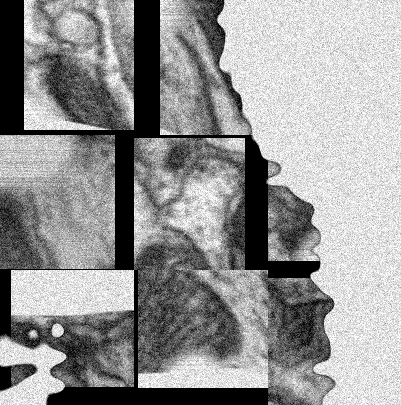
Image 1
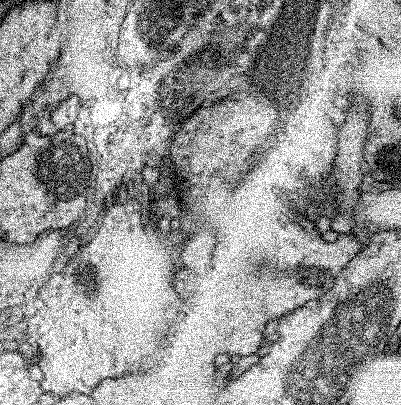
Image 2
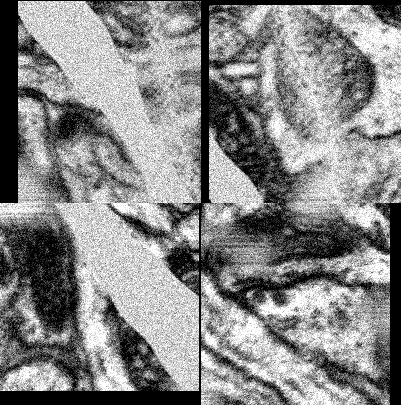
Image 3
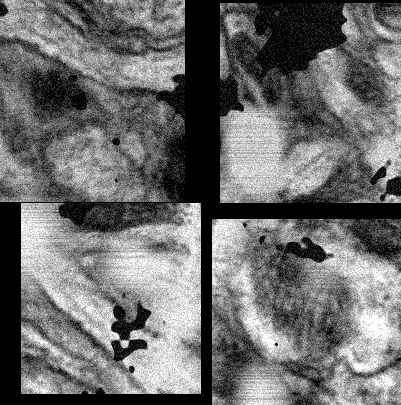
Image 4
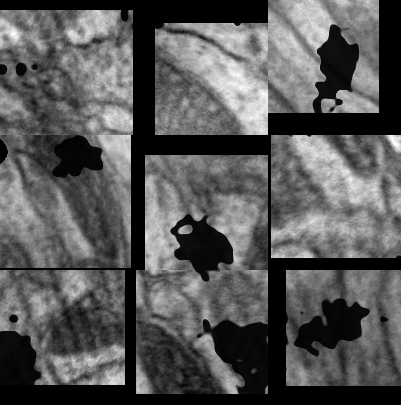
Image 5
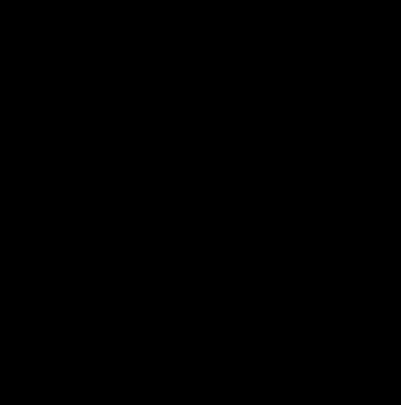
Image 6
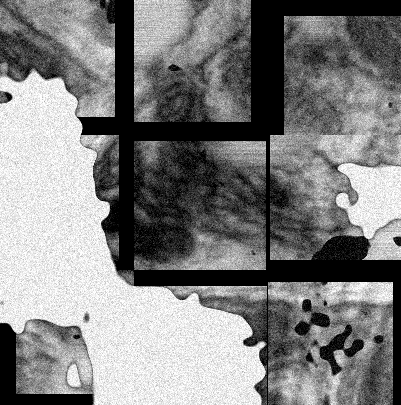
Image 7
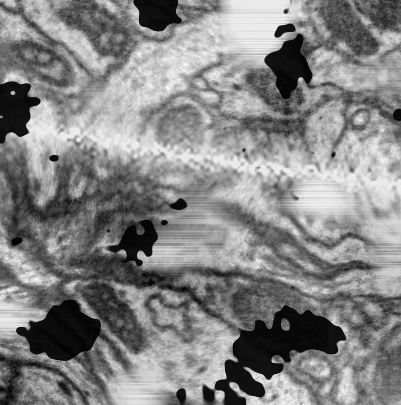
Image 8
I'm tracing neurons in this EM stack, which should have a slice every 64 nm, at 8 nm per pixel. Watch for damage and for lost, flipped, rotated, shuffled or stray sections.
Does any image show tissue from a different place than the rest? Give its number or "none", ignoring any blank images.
2

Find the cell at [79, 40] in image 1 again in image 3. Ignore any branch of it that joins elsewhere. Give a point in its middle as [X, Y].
[215, 41]

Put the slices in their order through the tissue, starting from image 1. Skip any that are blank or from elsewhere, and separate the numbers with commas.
1, 5, 3, 4, 7, 8

